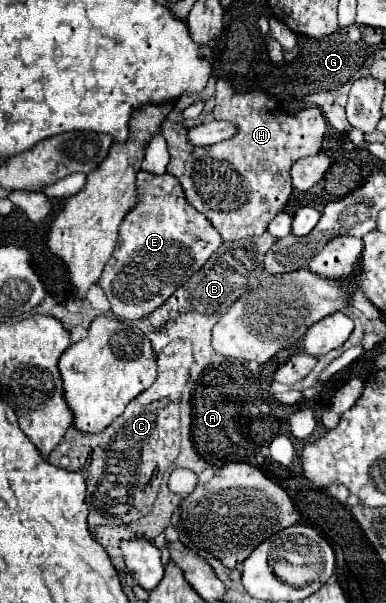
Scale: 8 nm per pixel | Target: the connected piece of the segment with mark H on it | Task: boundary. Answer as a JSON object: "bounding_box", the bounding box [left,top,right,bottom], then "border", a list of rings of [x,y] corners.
{"bounding_box":[162,80,326,242],"border":[[[218,80],[216,84],[214,118],[236,122],[238,134],[206,148],[188,142],[188,128],[184,124],[164,122],[162,136],[170,150],[168,172],[180,180],[186,200],[212,222],[222,240],[234,242],[260,236],[292,194],[292,164],[298,158],[320,152],[326,118],[320,108],[308,108],[296,116],[288,116],[268,94],[234,92],[228,80]]]}

